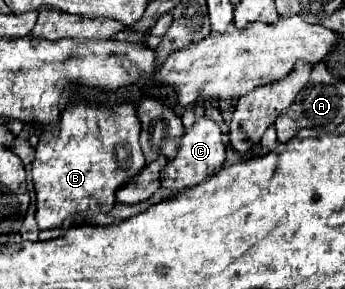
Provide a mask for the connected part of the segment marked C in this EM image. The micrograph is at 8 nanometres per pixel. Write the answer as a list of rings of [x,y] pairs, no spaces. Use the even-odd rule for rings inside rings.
[[[198,118],[192,124],[192,128],[184,132],[178,146],[178,154],[162,168],[160,180],[162,180],[162,186],[168,190],[186,190],[204,182],[208,176],[220,170],[222,164],[224,164],[224,144],[222,144],[220,126],[210,118]]]

